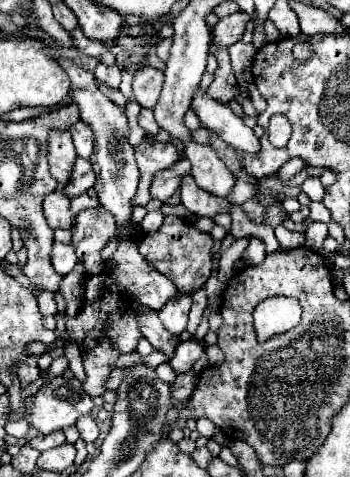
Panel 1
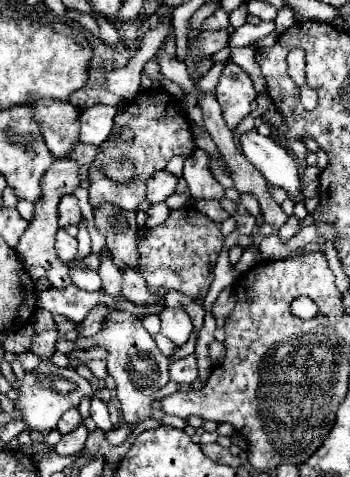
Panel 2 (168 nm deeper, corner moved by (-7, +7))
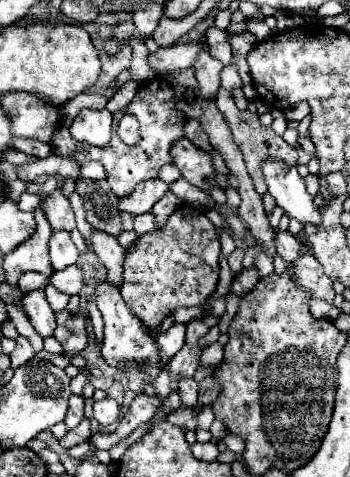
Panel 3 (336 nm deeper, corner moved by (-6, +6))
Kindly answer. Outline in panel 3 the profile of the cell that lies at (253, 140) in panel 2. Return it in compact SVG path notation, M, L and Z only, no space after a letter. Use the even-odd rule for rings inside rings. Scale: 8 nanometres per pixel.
M281 159L263 161L263 179L277 205L293 219L317 225L319 209L313 205L313 197L305 189L305 181L297 173L297 167L289 167Z

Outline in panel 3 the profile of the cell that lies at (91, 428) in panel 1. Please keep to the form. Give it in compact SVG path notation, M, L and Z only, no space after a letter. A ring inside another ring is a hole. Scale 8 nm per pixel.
M109 397L103 399L103 401L95 401L93 411L95 411L97 423L103 425L103 427L119 421L119 417L121 417L121 409L119 409L117 401L115 399L109 399Z

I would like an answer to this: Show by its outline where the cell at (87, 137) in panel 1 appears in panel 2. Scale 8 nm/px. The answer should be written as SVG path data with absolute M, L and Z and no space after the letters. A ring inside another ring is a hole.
M94 104L84 108L80 114L80 142L100 146L112 130L112 122L116 116L116 106Z

